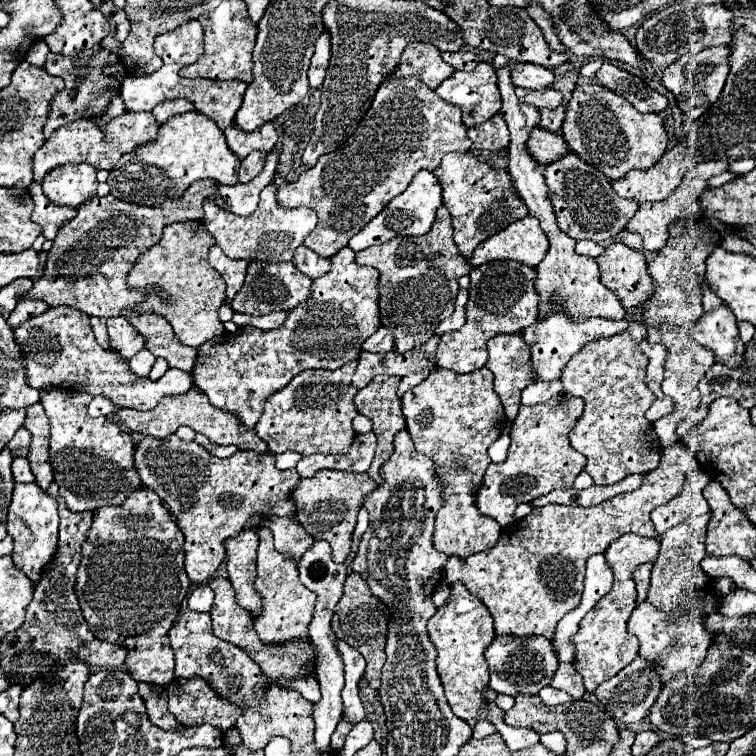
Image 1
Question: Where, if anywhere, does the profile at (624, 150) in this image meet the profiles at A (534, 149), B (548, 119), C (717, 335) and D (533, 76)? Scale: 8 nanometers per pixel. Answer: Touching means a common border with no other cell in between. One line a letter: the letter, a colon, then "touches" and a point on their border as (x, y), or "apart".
A: touches (564, 140)
B: touches (563, 119)
C: apart
D: apart

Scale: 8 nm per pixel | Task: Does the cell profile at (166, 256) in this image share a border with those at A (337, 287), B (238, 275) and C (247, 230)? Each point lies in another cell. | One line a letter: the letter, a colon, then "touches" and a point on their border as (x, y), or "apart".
A: touches (211, 338)
B: touches (217, 271)
C: touches (208, 231)

